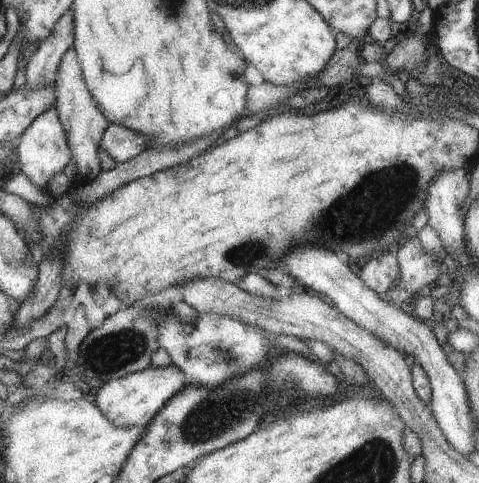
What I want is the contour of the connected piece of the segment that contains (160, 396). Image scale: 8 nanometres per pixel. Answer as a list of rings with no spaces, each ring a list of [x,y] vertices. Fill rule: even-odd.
[[[174,364],[163,369],[150,367],[142,372],[109,380],[98,391],[89,394],[89,397],[114,426],[118,428],[130,428],[130,426],[144,428],[166,406],[166,402],[170,398],[174,398],[186,384],[188,384],[188,380],[186,380],[185,374]]]

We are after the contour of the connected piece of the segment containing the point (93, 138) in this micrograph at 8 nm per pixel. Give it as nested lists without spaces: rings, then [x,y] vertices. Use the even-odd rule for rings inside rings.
[[[73,47],[68,48],[60,60],[54,94],[56,94],[55,109],[58,112],[64,132],[66,132],[68,146],[72,150],[72,157],[74,157],[79,178],[93,179],[103,170],[100,166],[101,158],[98,155],[98,148],[101,146],[101,138],[106,132],[109,122],[96,106],[95,100],[86,86],[77,52]]]

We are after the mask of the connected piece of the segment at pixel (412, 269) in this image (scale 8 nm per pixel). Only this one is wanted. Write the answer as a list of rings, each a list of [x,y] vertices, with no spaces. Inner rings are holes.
[[[417,237],[400,247],[396,259],[400,268],[400,282],[396,288],[381,294],[388,302],[401,303],[406,307],[417,298],[417,293],[423,287],[434,285],[440,279],[440,263],[426,253]]]

